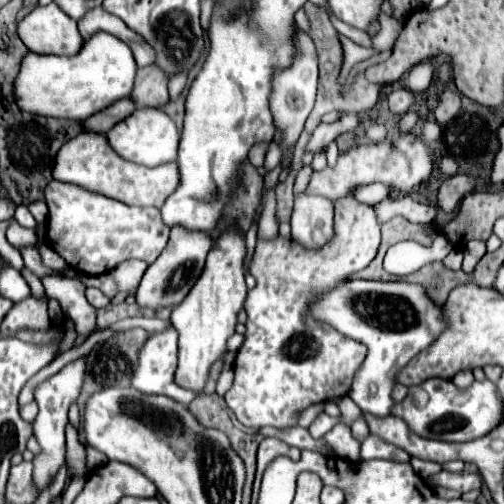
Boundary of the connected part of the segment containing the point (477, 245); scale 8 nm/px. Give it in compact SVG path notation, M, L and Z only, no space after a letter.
M477 240L467 242L467 246L465 246L463 254L465 254L463 270L465 270L465 272L473 272L473 270L475 270L475 266L477 266L477 262L479 262L479 260L481 260L481 256L485 254L485 242L477 242Z

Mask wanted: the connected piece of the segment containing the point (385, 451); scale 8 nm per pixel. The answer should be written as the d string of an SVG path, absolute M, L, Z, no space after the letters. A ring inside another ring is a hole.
M369 434L369 438L361 442L361 460L371 460L371 458L387 458L387 460L393 458L393 460L407 462L409 454L399 446L389 444L375 434Z

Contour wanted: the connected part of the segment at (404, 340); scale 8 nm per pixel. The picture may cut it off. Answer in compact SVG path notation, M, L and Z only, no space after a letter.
M349 280L335 288L333 292L323 294L313 306L311 306L311 316L327 322L341 334L363 342L367 346L367 360L361 364L353 378L353 386L349 390L349 398L363 410L373 414L375 418L385 418L391 414L391 408L395 406L395 400L391 396L393 386L397 384L397 374L407 366L411 358L415 358L419 352L429 348L441 332L449 326L445 318L445 304L437 304L425 290L425 286L411 284L411 282L381 282L381 280Z

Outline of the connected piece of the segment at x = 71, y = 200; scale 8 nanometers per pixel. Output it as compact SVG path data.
M53 180L45 188L49 206L47 244L77 272L99 276L129 258L153 264L165 250L169 226L163 226L157 208L127 206L87 188Z

